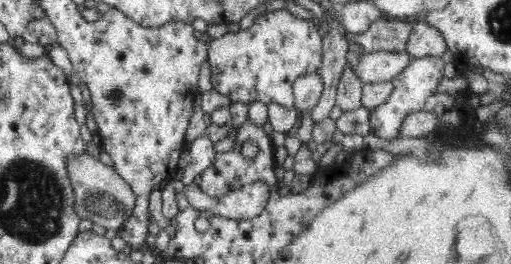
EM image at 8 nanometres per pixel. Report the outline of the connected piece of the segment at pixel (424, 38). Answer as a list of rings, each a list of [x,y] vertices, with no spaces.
[[[422,22],[412,26],[405,50],[411,58],[441,57],[446,50],[445,39],[434,26]]]

